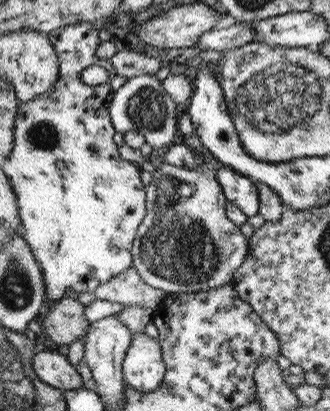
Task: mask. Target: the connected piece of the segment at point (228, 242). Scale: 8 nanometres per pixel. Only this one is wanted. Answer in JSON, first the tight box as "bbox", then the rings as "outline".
{"bbox":[131,133,249,293],"outline":[[[194,133],[183,136],[181,141],[199,155],[203,166],[199,170],[174,165],[160,165],[151,172],[151,180],[145,186],[145,214],[137,227],[131,247],[134,270],[146,285],[170,293],[190,293],[216,289],[232,281],[232,275],[243,263],[249,240],[242,236],[225,214],[225,197],[217,180],[217,169],[222,165],[203,145]]]}

